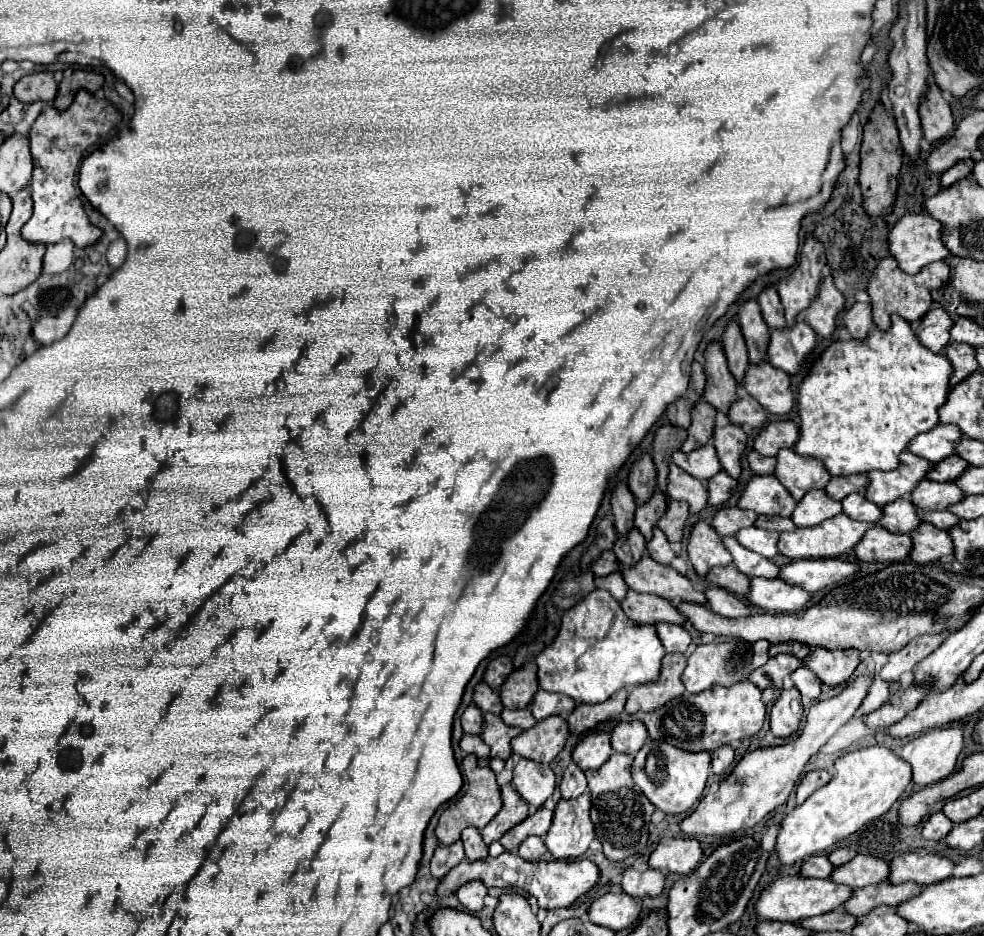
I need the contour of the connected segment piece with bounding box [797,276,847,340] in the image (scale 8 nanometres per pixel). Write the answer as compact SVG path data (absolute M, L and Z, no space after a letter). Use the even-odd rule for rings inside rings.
M823 278L821 282L821 292L817 294L817 302L809 306L809 310L801 312L797 316L797 322L805 322L813 326L813 330L821 338L831 338L835 326L837 326L837 316L845 308L845 296L835 288L833 278Z

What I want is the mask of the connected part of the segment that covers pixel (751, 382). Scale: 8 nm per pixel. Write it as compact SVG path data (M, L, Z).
M769 362L761 366L749 366L743 388L775 416L785 416L793 410L795 396L789 374L773 368Z

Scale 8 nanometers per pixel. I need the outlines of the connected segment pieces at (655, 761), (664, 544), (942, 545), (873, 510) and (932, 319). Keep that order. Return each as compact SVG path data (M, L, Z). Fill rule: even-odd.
M647 738L645 746L635 756L631 774L633 782L657 810L663 814L683 814L699 802L709 776L709 766L709 754L685 754L685 750L677 750L675 746L665 746L665 742L653 742Z
M659 528L653 530L653 540L647 542L647 552L649 552L649 556L651 556L655 562L659 562L659 564L671 564L673 558L677 556L677 554L671 550L665 534L661 534Z
M921 524L917 532L911 534L913 538L913 550L911 550L911 560L917 564L929 564L935 562L943 556L953 554L953 540L949 532L935 528L933 524Z
M849 494L849 498L845 498L841 504L845 514L851 518L865 522L879 522L883 518L883 508L867 500L863 494Z
M933 308L919 324L915 324L915 334L931 352L943 352L943 348L951 342L949 330L953 328L953 318L945 308Z

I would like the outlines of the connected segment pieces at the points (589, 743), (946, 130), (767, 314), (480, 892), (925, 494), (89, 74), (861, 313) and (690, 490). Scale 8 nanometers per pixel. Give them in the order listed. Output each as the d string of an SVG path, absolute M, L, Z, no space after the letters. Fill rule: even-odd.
M605 732L593 734L575 746L573 762L583 770L597 770L609 760L611 754L613 754L611 736Z
M931 86L923 104L921 104L921 124L923 136L937 144L953 132L953 114L949 102L943 98L939 86Z
M773 286L765 288L759 296L759 306L763 320L767 322L769 330L783 330L785 328L785 318L783 318L783 306L779 302L779 294Z
M471 880L469 884L461 886L461 890L457 890L455 896L467 910L479 912L483 908L483 898L487 896L487 888L479 880Z
M925 480L921 482L915 492L911 494L911 500L917 508L925 510L947 510L949 506L961 502L965 498L963 490L955 484L955 482L933 482L933 480Z
M69 68L65 70L63 74L63 80L59 84L59 92L57 92L57 98L53 102L53 106L57 110L67 110L69 104L73 102L77 90L87 90L87 92L97 92L99 88L103 86L103 76L93 72L93 70L87 70L87 68Z
M853 304L853 308L845 310L845 328L853 338L867 338L869 332L875 328L871 304Z
M675 464L669 466L669 498L671 500L685 500L689 502L689 512L697 514L701 510L707 508L707 486L701 480L691 478L689 474L685 474L685 470L677 468Z

